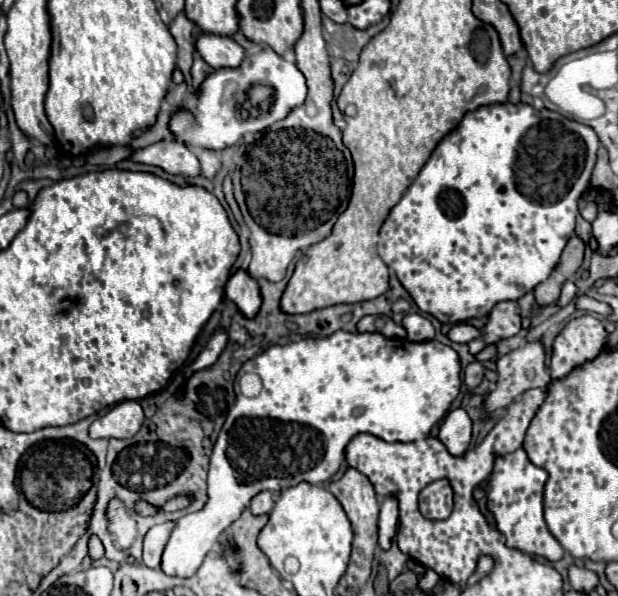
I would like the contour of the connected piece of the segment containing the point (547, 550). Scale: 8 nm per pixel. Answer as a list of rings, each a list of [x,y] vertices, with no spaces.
[[[517,449],[495,459],[493,471],[487,477],[487,509],[493,513],[495,527],[503,533],[505,545],[519,549],[527,555],[537,555],[547,561],[559,561],[563,557],[563,547],[549,533],[543,519],[543,487],[547,481],[547,471],[533,465],[525,449]]]

